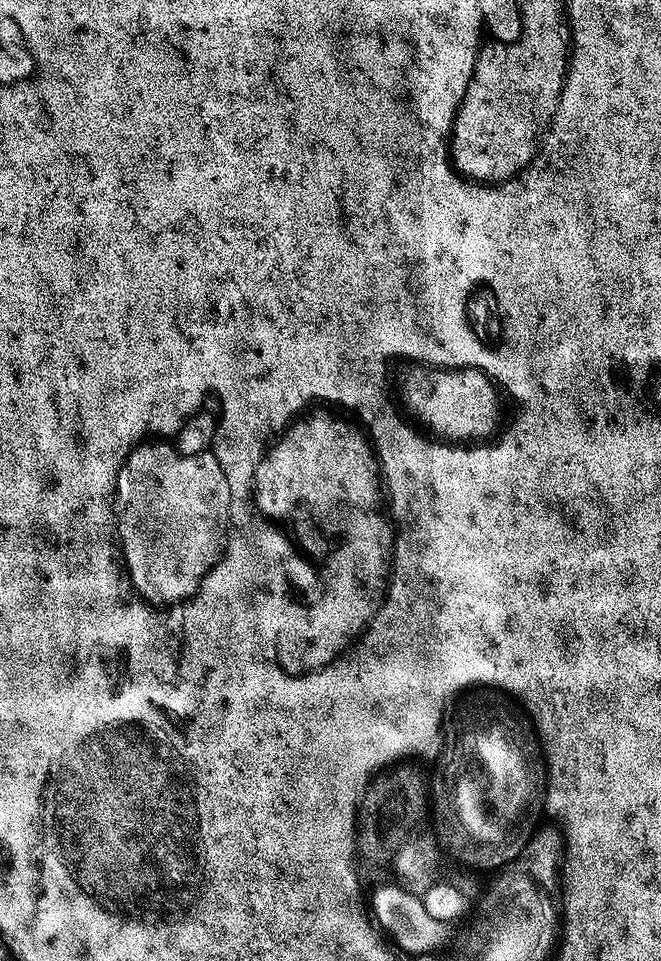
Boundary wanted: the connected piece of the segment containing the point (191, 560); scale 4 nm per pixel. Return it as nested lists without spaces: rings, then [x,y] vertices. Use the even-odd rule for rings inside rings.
[[[144,440],[127,451],[116,472],[116,490],[120,494],[118,510],[122,510],[122,520],[114,541],[130,542],[130,560],[124,564],[128,579],[141,599],[158,608],[183,603],[203,584],[208,584],[208,576],[224,564],[228,544],[232,544],[232,532],[236,532],[236,524],[232,524],[232,508],[236,508],[232,487],[227,492],[206,492],[206,502],[190,502],[190,514],[174,514],[174,530],[160,530],[160,464],[204,463],[207,459],[204,452],[200,451],[199,456],[200,460],[196,461],[194,457],[181,457],[178,452],[168,450],[167,441]]]

